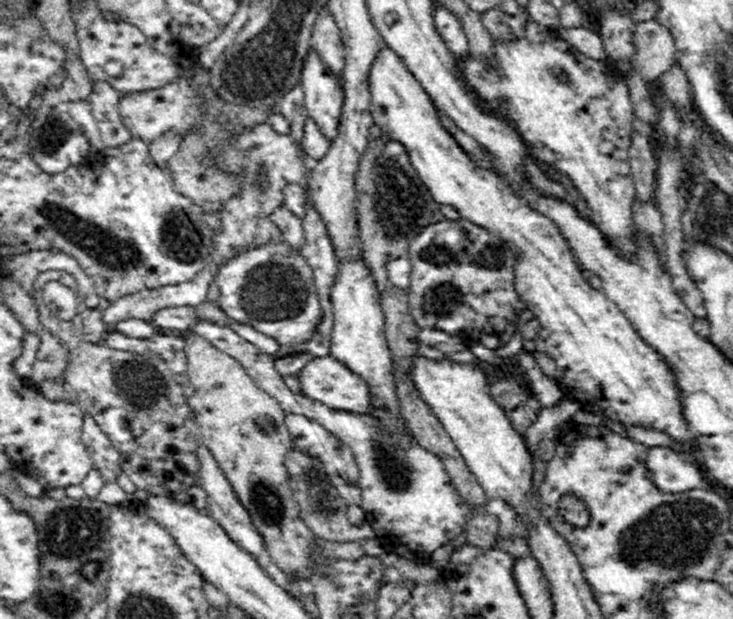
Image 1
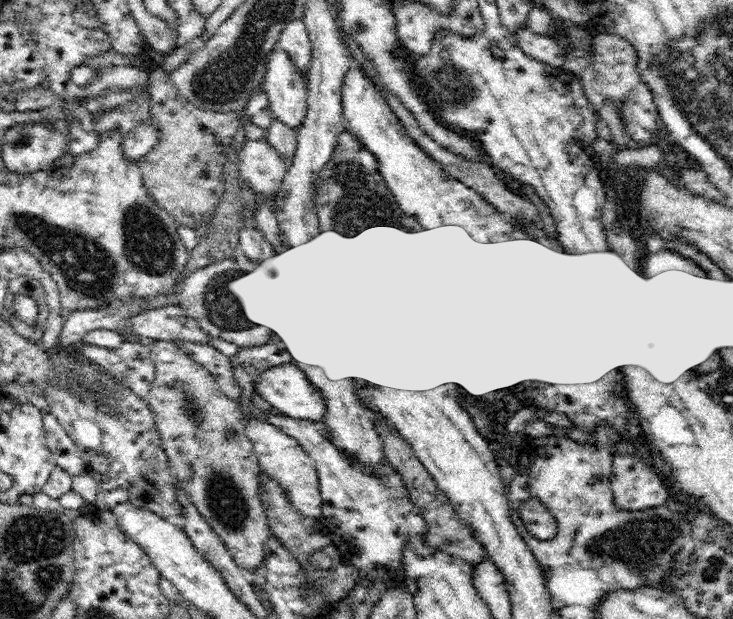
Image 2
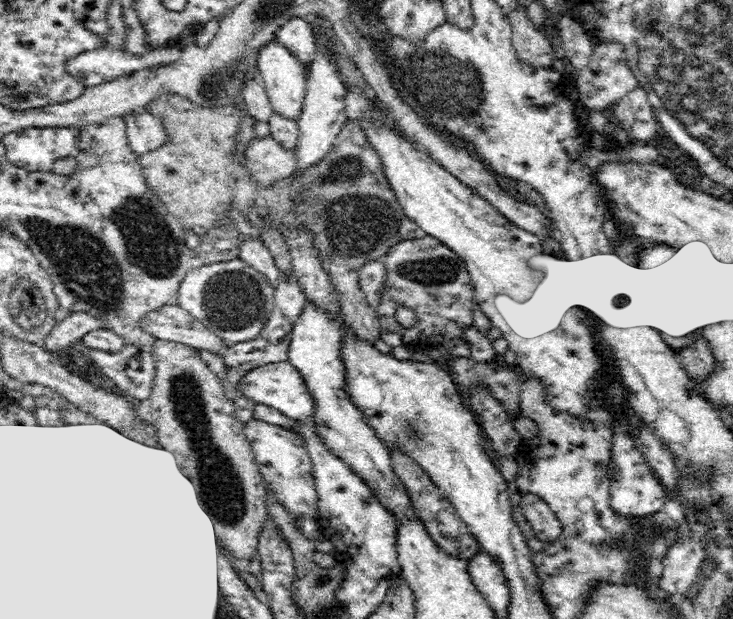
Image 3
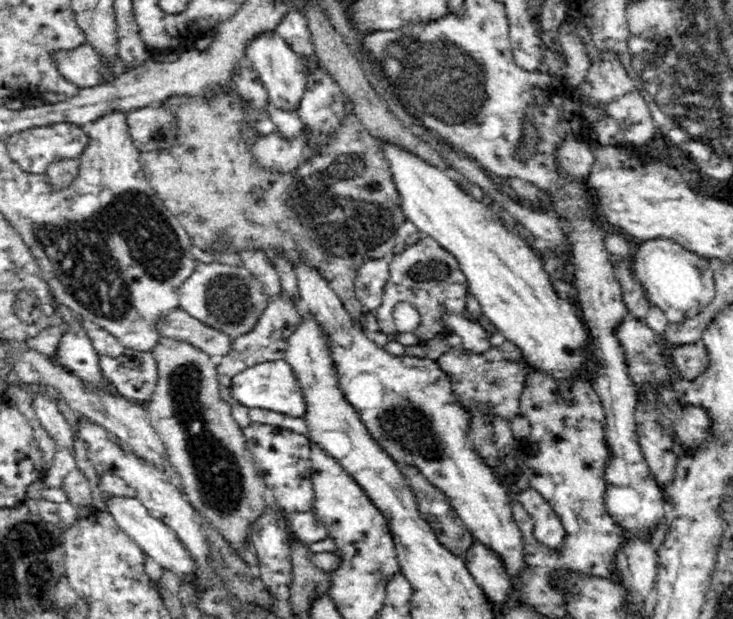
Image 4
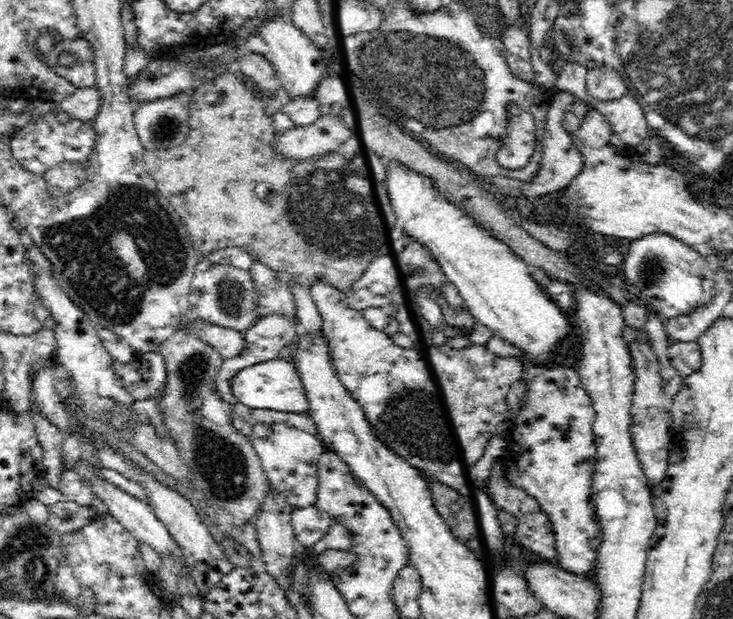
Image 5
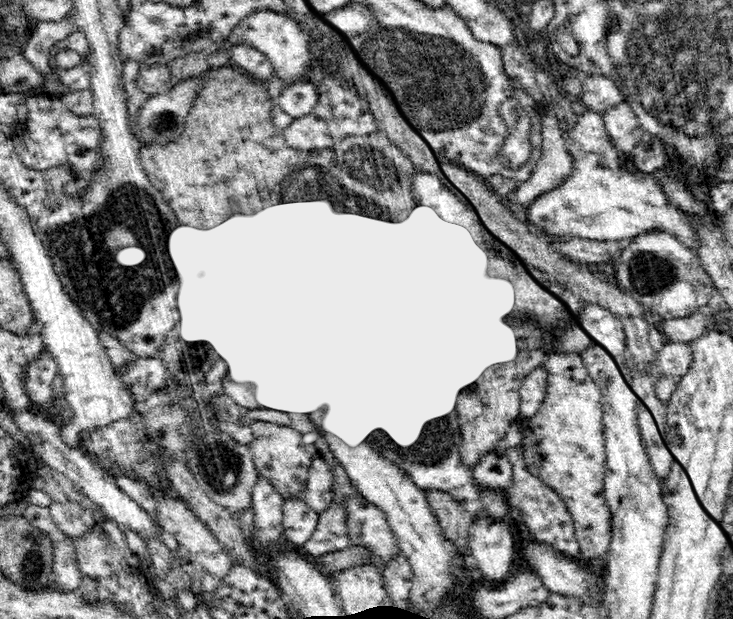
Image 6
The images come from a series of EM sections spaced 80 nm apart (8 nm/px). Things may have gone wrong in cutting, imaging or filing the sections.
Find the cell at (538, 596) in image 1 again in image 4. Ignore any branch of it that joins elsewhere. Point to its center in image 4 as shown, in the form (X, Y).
(486, 567)

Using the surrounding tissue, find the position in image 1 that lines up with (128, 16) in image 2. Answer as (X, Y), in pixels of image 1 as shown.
(159, 8)

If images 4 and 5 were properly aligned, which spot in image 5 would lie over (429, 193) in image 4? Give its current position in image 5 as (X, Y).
(417, 196)

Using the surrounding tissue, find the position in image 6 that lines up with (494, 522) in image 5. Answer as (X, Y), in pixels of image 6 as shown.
(513, 515)

